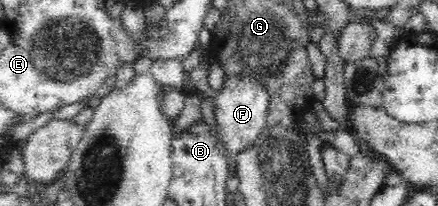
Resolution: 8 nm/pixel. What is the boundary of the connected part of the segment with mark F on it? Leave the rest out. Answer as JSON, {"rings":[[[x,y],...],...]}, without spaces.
{"rings":[[[240,75],[226,77],[222,89],[213,100],[217,136],[229,155],[237,155],[251,145],[267,124],[270,95],[262,83]]]}

